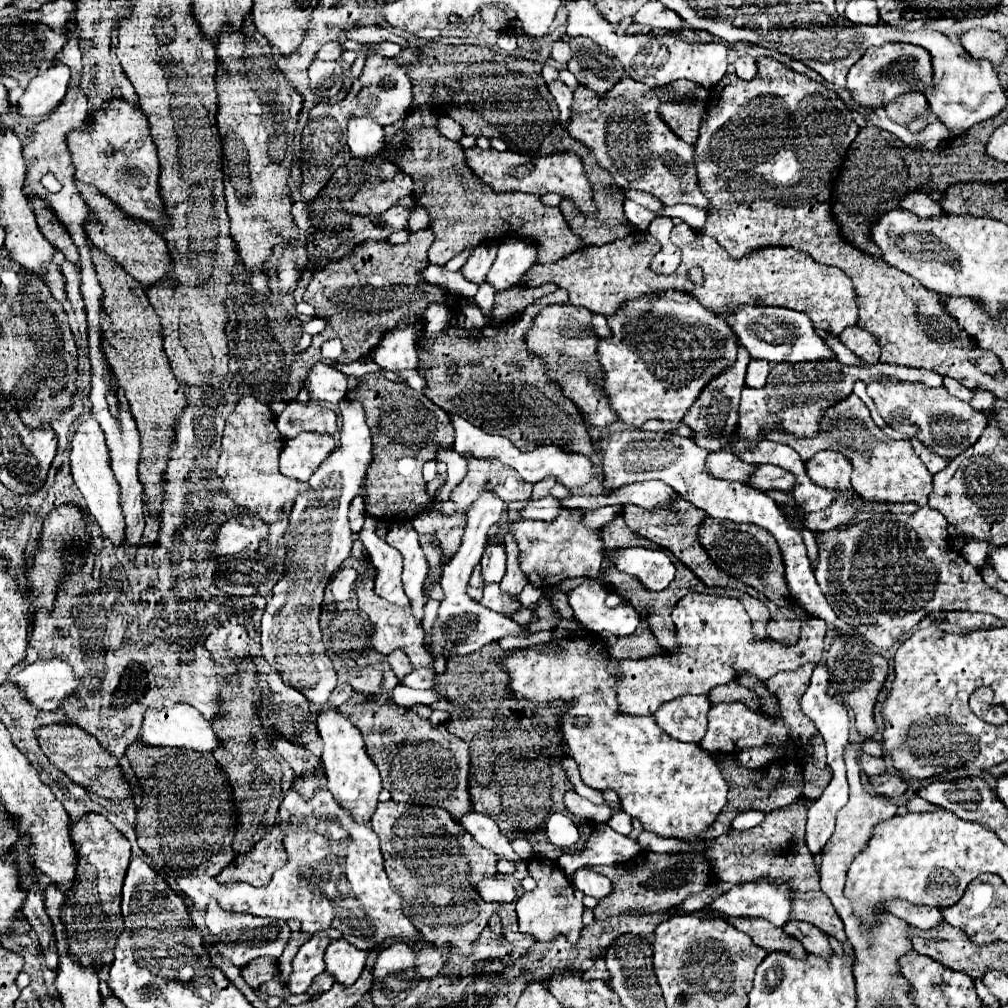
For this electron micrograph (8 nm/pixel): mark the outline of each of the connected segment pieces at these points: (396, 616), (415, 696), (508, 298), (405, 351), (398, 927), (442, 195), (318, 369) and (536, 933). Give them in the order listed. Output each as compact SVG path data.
M367 571L364 573L364 579L358 581L356 585L356 595L358 595L358 605L362 611L366 611L368 615L368 621L372 625L372 649L376 649L378 653L382 655L388 655L390 651L394 651L394 647L402 647L406 651L406 655L410 657L410 663L414 669L430 669L434 671L434 665L432 665L432 659L430 655L424 651L424 629L422 629L422 623L414 617L412 613L412 607L398 607L394 603L388 603L386 599L380 599L376 597L373 591L374 577L372 572Z
M396 685L392 695L390 695L390 701L398 707L414 707L418 703L422 705L430 705L434 701L440 701L440 697L434 693L434 691L428 690L416 690L410 689L410 687L404 687L404 685Z
M516 285L516 287L510 287L510 289L502 291L502 293L498 293L496 295L496 303L494 303L494 317L496 317L494 325L504 323L506 319L512 317L512 313L524 311L530 303L534 303L536 299L540 299L540 297L556 291L556 289L558 287L554 287L554 285L542 285L538 289L518 287Z
M406 315L394 329L394 333L384 335L384 347L374 349L374 361L388 371L404 371L404 369L414 369L422 375L418 367L418 357L416 357L416 339L414 331L418 327L420 319L414 315Z
M290 789L280 803L278 825L284 831L282 845L288 853L288 863L274 873L272 881L264 889L258 889L248 883L220 885L216 879L208 875L179 876L176 879L178 889L192 899L194 909L206 911L210 899L216 899L218 905L228 913L244 913L282 921L298 919L302 923L302 931L306 933L318 933L334 927L342 933L344 941L364 951L380 949L380 945L388 939L408 939L412 943L418 943L418 929L404 915L402 899L384 871L384 857L380 851L378 835L372 831L370 825L356 823L348 811L338 807L328 789L320 789L312 801L304 801L294 789Z
M430 105L414 109L406 121L406 127L414 131L414 139L406 145L402 157L398 157L398 167L414 181L412 195L416 205L424 207L430 215L430 229L434 233L434 243L428 251L430 263L444 265L460 251L504 237L530 239L538 247L538 263L554 263L584 247L582 239L570 231L558 207L546 207L538 195L496 195L490 187L482 185L466 167L464 149L456 141L438 135L434 129L436 119L438 113Z
M318 361L314 367L310 367L302 387L310 393L310 399L336 405L346 397L346 375L324 361Z
M532 859L528 861L528 865L530 875L536 879L538 887L530 893L524 893L516 903L520 933L528 933L542 943L554 941L558 935L564 935L570 943L576 943L584 927L582 925L584 905L574 897L574 885L570 883L570 879L566 879L564 871L560 871L558 865L550 859Z

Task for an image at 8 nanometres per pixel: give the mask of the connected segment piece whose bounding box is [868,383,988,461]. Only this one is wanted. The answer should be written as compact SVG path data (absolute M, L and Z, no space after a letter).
M870 383L868 395L874 399L880 415L892 429L916 437L930 451L948 461L974 445L988 425L984 413L978 413L968 403L952 397L944 387L932 389L922 383Z

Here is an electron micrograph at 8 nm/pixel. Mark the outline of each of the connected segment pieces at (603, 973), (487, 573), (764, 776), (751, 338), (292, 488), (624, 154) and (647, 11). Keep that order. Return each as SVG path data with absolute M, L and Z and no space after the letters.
M602 953L596 961L594 961L594 965L584 973L584 979L586 981L590 981L590 979L602 979L602 981L606 981L606 979L610 979L610 973L606 971L606 963L604 963L604 955L606 953Z
M488 545L481 558L482 581L484 587L490 583L500 583L506 573L506 551L502 545Z
M807 663L798 669L780 671L765 681L771 693L778 699L780 711L777 716L750 711L742 703L712 705L710 715L708 715L708 731L706 731L704 739L700 741L700 747L710 753L732 753L732 755L736 755L748 747L762 747L762 745L780 747L782 753L779 757L756 775L756 783L764 791L774 791L774 787L778 787L778 783L782 783L786 763L798 763L800 767L804 767L804 759L808 757L808 759L812 759L812 763L816 767L824 769L826 767L824 741L818 735L818 729L814 727L814 723L800 709L800 695L806 693L806 687L810 683L814 667L814 664Z
M738 305L738 307L724 307L722 315L726 317L726 321L730 323L730 327L734 329L734 333L738 335L740 343L748 349L748 353L756 359L766 359L770 363L798 363L798 361L820 361L820 359L830 359L832 351L828 349L828 345L824 343L824 339L812 329L812 321L808 319L806 313L798 313L792 309L784 309L784 307L766 307L766 305Z
M252 395L240 397L234 411L226 419L214 473L222 479L224 491L236 503L236 507L240 507L242 513L262 519L264 523L274 523L280 513L290 513L294 495L308 489L308 483L298 483L296 479L288 479L278 471L278 455L282 445L282 437L274 425L274 415L268 405L260 403Z
M624 77L616 87L600 99L600 105L588 113L574 113L568 125L568 133L584 143L596 157L598 165L610 171L614 183L622 189L638 189L658 197L664 205L692 203L694 207L708 207L708 199L698 191L694 147L682 143L662 117L656 113L660 101L646 99L644 93L650 91L642 83Z
M648 1L646 5L642 5L636 11L636 15L638 13L648 15L648 17L644 17L646 23L642 23L648 27L658 27L658 29L666 29L666 31L678 31L682 27L682 21L678 19L678 15L674 15L674 11L670 11L670 9L664 9L658 1Z

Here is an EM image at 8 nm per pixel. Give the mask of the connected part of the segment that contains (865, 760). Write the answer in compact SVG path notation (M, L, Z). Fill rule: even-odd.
M860 753L860 767L866 775L882 775L884 773L884 759L882 757L872 757L868 753Z

